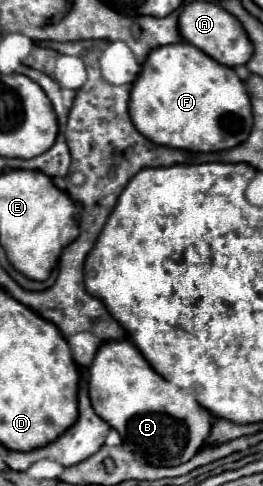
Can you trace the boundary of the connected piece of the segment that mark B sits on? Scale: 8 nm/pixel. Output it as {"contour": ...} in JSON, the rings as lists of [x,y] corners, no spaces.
{"contour":[[[129,340],[101,344],[89,378],[89,396],[95,412],[119,432],[127,450],[153,466],[177,466],[191,460],[211,430],[211,412],[193,396],[169,394],[167,382],[151,370],[149,362]]]}

